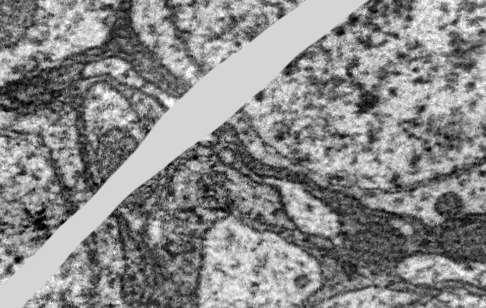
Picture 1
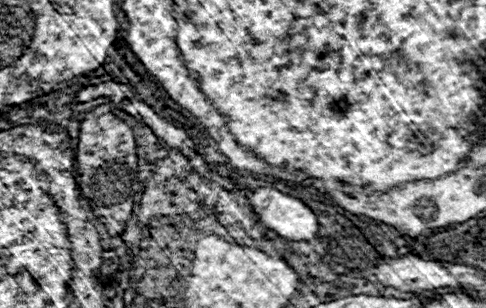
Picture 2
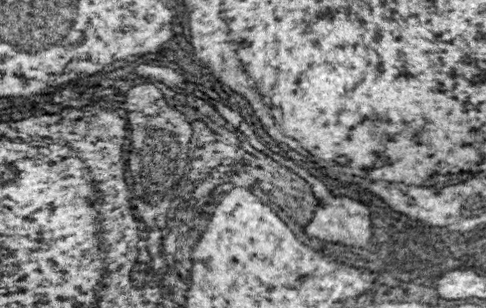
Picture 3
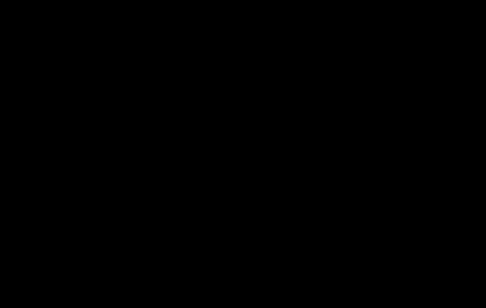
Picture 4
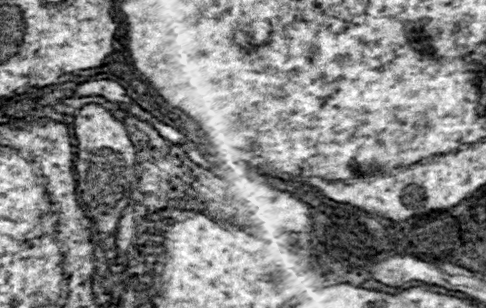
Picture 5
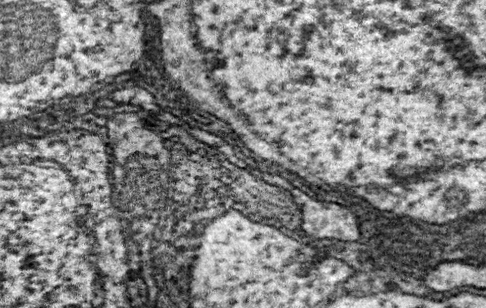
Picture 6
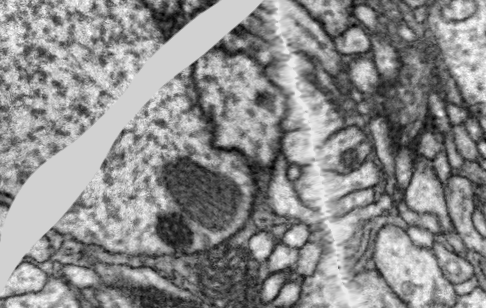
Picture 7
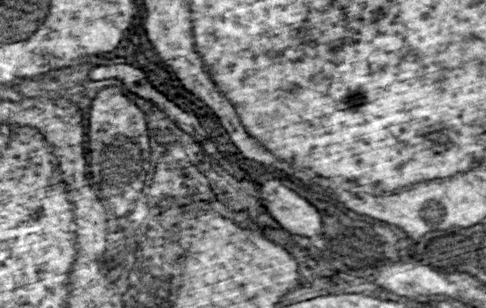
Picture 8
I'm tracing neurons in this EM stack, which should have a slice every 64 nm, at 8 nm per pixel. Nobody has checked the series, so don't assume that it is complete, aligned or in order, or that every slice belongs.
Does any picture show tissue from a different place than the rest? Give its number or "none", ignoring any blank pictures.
7

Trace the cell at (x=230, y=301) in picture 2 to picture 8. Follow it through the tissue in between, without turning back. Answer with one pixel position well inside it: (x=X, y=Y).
(x=230, y=283)

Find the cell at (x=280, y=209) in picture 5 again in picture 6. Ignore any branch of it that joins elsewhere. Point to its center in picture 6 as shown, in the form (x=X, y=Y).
(x=322, y=221)

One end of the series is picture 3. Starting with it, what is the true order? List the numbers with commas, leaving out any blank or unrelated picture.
3, 6, 5, 1, 8, 2

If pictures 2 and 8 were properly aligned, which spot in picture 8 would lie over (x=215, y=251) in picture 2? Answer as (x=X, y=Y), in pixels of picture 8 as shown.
(x=222, y=231)

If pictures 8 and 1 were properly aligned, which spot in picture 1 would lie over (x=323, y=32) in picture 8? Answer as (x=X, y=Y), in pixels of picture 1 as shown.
(x=333, y=38)

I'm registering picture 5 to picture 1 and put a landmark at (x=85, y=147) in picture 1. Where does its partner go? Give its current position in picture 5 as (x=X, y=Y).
(x=77, y=164)

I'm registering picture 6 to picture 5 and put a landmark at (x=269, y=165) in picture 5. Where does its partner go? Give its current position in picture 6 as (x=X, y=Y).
(x=314, y=176)

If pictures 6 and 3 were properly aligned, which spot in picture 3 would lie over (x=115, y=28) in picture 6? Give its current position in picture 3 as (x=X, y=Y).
(x=139, y=11)

